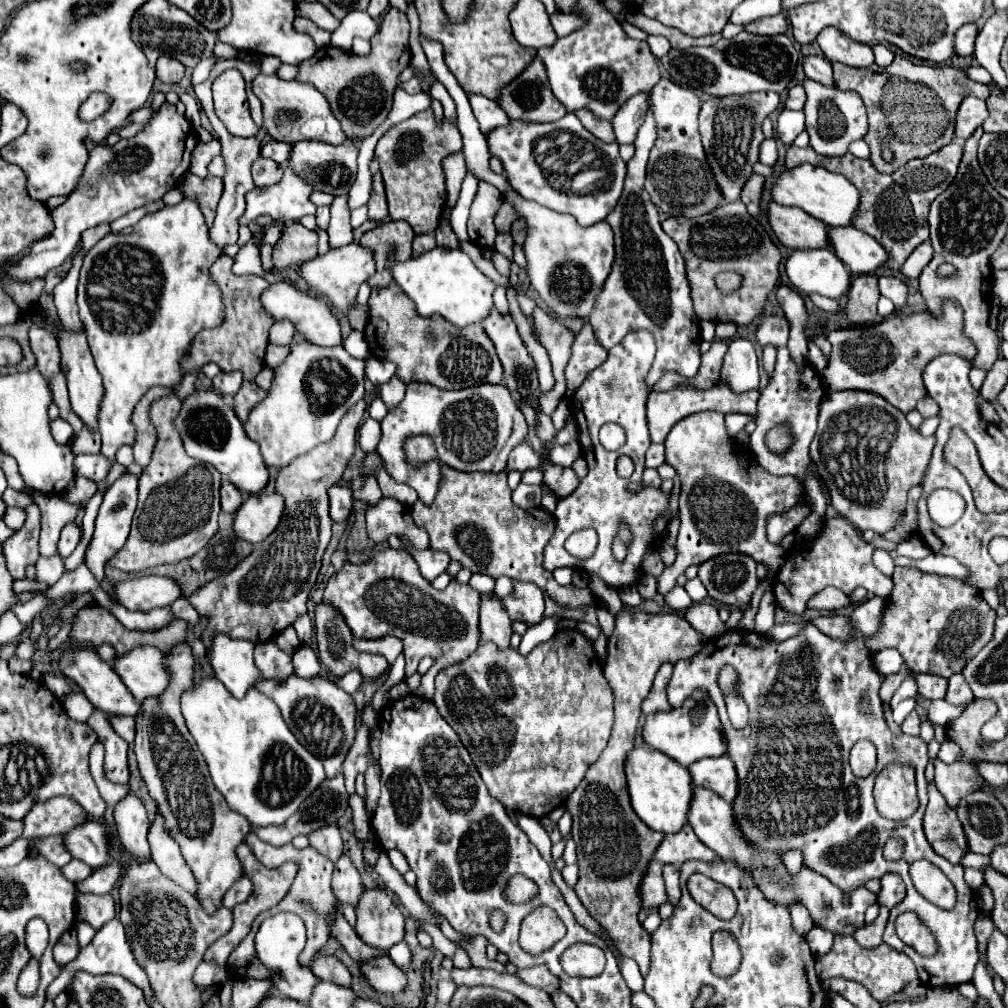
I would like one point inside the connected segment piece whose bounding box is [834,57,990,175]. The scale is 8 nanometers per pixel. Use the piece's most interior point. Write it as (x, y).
(908, 106)

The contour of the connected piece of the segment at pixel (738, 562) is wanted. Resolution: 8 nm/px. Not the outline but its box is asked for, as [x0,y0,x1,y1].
[698,555,758,609]

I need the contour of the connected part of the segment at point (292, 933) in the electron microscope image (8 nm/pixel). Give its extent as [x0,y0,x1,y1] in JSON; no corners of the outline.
[256,913,320,1003]

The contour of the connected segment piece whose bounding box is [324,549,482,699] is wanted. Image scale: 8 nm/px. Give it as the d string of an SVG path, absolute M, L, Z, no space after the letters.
M384 549L372 557L366 565L344 565L332 575L324 601L332 603L350 625L356 639L378 639L384 635L396 635L404 643L406 669L416 671L422 657L436 657L436 665L430 667L418 687L424 699L434 695L434 677L440 669L468 659L480 641L478 613L482 595L470 585L462 585L456 579L444 591L436 591L418 571L416 561L402 551Z

